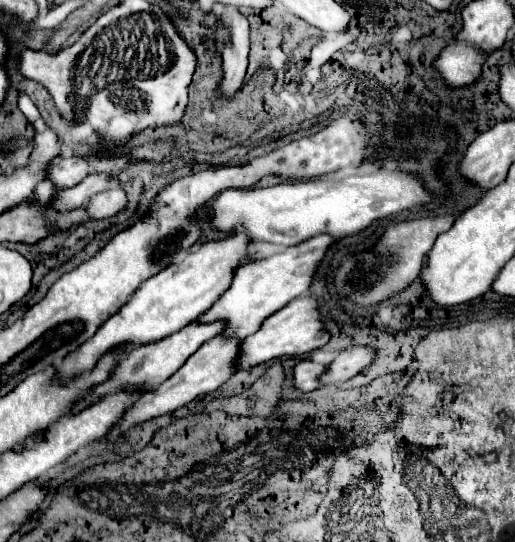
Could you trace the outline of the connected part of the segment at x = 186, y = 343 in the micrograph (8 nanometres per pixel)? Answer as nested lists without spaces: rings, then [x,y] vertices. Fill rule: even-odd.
[[[216,320],[216,322],[208,322],[208,324],[190,322],[182,330],[174,332],[162,340],[132,348],[128,352],[128,356],[124,356],[124,360],[120,360],[120,364],[116,366],[116,372],[112,374],[112,380],[108,380],[108,384],[104,384],[104,388],[116,388],[116,384],[124,384],[124,380],[128,380],[128,384],[152,384],[152,388],[156,388],[164,380],[168,380],[204,342],[208,342],[212,336],[218,336],[224,328],[226,328],[224,320]]]

